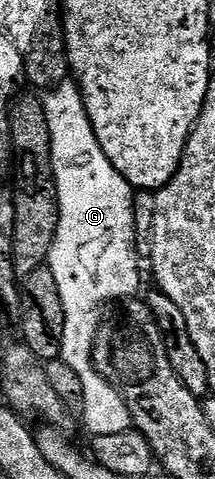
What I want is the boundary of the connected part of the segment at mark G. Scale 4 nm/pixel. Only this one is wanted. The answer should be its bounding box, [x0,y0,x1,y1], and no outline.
[43,78,141,436]

